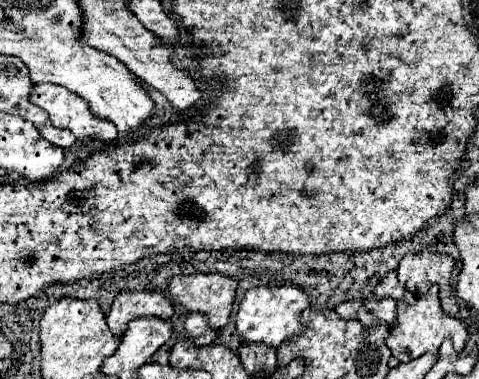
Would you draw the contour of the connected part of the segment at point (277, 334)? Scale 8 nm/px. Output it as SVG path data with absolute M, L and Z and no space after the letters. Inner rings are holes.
M276 285L276 287L254 287L242 299L236 313L236 333L242 343L264 343L268 347L278 349L292 335L300 335L304 331L300 323L300 313L308 307L308 295L292 285Z

